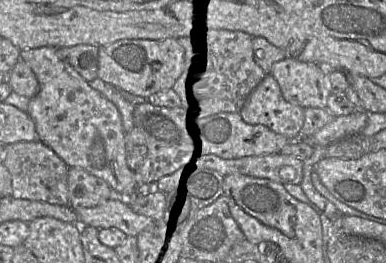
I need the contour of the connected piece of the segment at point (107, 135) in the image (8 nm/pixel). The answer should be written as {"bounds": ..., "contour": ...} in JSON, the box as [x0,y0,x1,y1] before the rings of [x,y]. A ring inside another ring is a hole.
{"bounds":[20,47,140,198],"contour":[[[39,47],[22,50],[20,59],[30,66],[39,83],[39,91],[30,99],[27,108],[27,114],[35,124],[38,140],[52,149],[69,168],[81,168],[104,180],[116,196],[128,198],[134,195],[140,185],[127,163],[126,134],[116,105],[92,88],[71,65],[62,61],[57,55],[57,48]]]}

